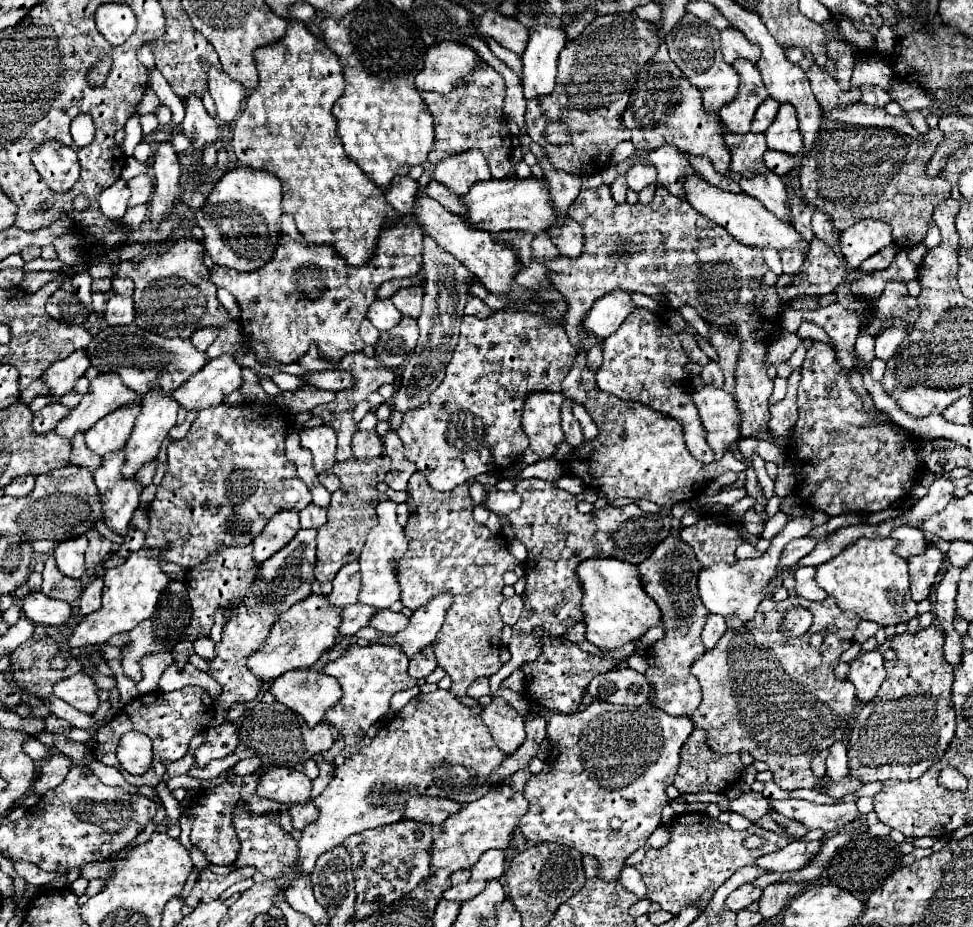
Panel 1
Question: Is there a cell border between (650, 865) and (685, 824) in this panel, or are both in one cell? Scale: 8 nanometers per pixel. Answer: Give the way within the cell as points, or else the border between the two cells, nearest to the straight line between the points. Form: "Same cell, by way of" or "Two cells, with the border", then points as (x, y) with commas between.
Same cell, by way of (671, 859), (676, 837)

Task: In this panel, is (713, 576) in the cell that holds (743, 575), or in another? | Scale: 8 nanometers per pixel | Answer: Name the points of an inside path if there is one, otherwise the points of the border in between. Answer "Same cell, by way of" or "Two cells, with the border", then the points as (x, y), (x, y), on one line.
Same cell, by way of (728, 572)

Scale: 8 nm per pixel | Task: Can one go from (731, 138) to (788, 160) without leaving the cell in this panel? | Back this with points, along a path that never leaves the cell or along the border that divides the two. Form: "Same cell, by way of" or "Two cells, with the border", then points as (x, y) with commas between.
Two cells, with the border (767, 170), (766, 165), (764, 165), (763, 156), (768, 149)

